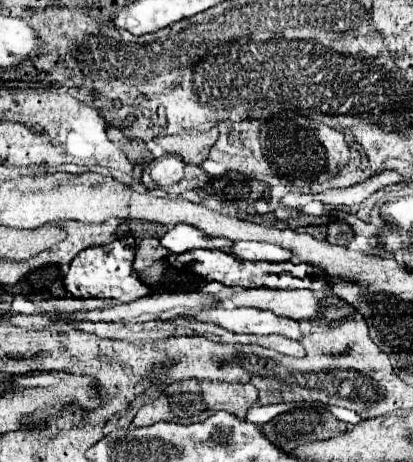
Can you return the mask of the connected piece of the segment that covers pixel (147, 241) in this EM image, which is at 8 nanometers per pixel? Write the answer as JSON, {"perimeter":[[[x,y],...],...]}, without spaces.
{"perimeter":[[[144,238],[136,244],[136,256],[134,256],[134,272],[142,272],[154,262],[166,258],[170,252],[160,246],[158,238]]]}

